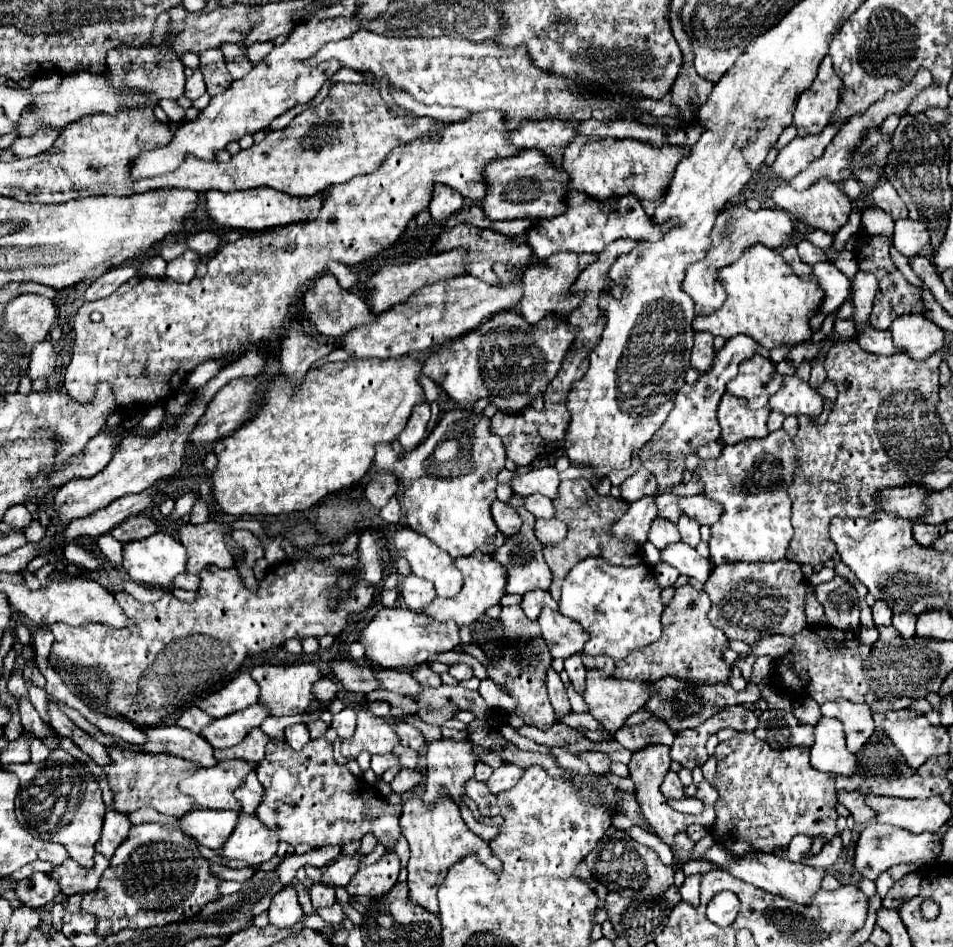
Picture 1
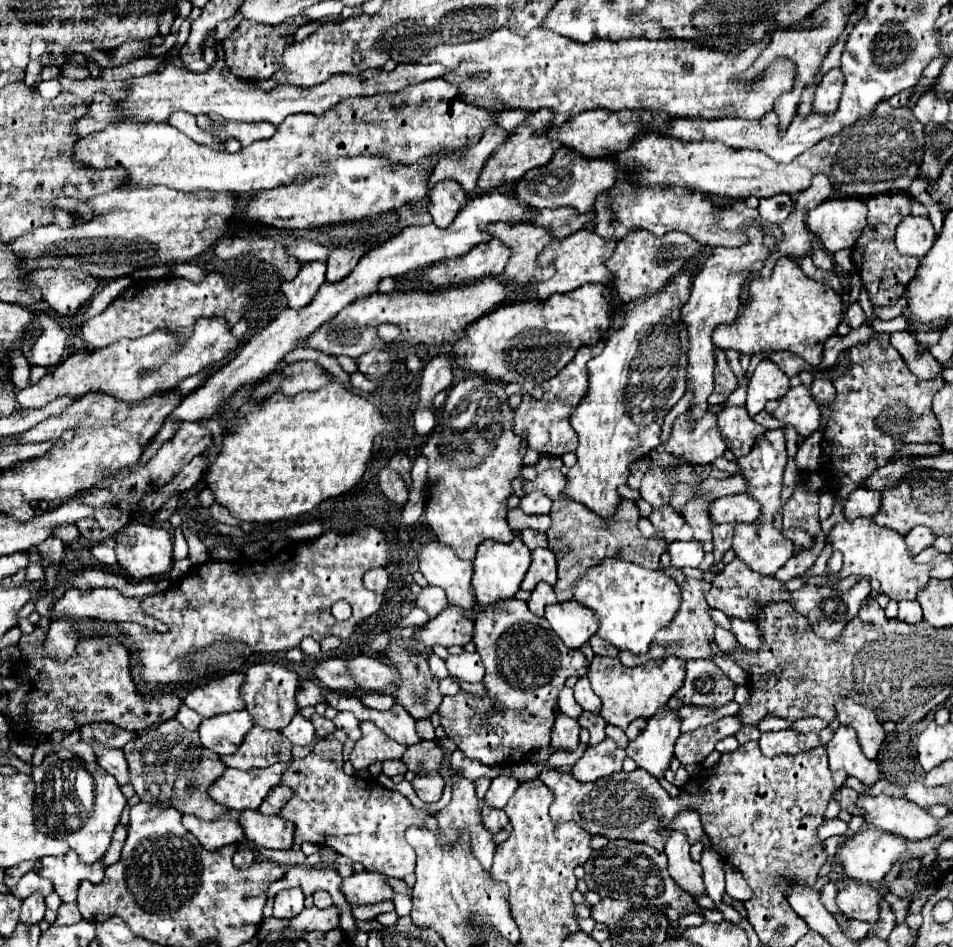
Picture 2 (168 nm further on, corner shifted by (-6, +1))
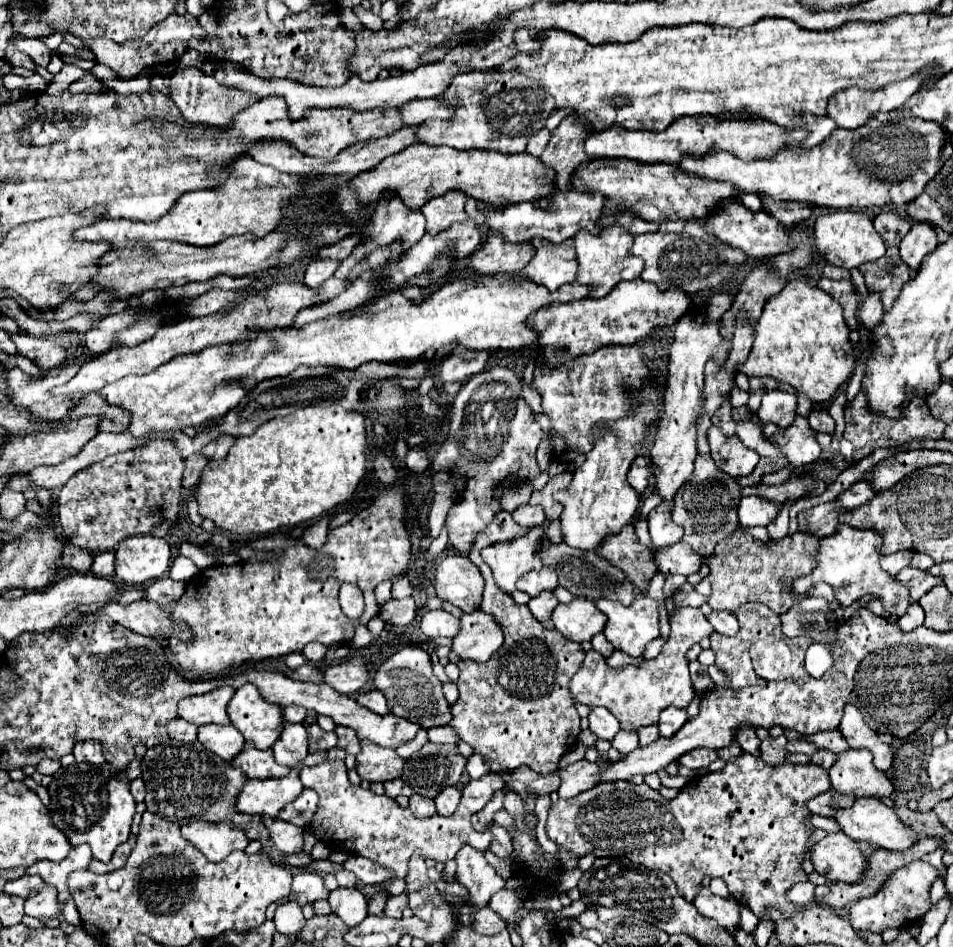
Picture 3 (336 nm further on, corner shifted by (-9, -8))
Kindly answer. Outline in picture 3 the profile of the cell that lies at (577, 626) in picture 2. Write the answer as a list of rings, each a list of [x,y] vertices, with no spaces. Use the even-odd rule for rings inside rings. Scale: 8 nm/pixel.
[[[573,599],[571,603],[559,603],[553,611],[555,629],[563,633],[563,637],[583,643],[593,635],[601,633],[607,617],[595,607],[589,599]]]

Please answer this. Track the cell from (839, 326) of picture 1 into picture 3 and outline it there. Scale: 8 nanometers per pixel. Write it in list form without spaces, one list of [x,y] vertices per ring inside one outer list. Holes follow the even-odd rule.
[[[869,293],[867,299],[865,299],[865,301],[859,305],[859,309],[857,309],[859,321],[863,323],[865,329],[873,331],[875,325],[879,323],[879,319],[881,319],[881,315],[883,315],[883,307],[881,307],[881,297],[879,297],[879,293]]]

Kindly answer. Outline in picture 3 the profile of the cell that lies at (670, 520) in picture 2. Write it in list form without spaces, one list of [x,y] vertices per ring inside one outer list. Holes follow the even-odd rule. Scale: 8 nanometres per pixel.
[[[661,503],[659,507],[655,507],[649,513],[649,533],[651,533],[651,541],[657,547],[665,547],[671,543],[681,541],[683,537],[683,527],[675,525],[671,519],[671,503]]]

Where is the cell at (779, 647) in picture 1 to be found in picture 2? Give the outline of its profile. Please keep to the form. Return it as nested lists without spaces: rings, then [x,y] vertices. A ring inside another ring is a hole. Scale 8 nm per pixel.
[[[734,618],[732,620],[732,634],[746,650],[760,650],[766,646],[764,636],[760,634],[760,630],[754,622],[740,622],[738,618]]]

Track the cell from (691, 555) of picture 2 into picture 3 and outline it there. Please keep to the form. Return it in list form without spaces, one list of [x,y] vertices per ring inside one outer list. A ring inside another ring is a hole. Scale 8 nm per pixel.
[[[683,541],[667,545],[653,553],[657,573],[661,575],[691,575],[701,569],[701,555],[691,551],[691,547]]]

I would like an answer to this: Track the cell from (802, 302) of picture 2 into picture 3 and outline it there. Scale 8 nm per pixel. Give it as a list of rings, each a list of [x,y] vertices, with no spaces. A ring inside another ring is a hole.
[[[791,281],[789,285],[783,287],[779,295],[771,297],[765,303],[763,315],[755,325],[753,349],[749,353],[747,363],[739,367],[739,371],[745,373],[747,377],[769,375],[781,383],[789,383],[791,387],[795,387],[795,391],[803,393],[813,405],[825,405],[847,383],[847,379],[855,369],[855,353],[853,353],[853,343],[849,341],[849,333],[851,331],[845,325],[843,309],[833,297],[803,281]]]

